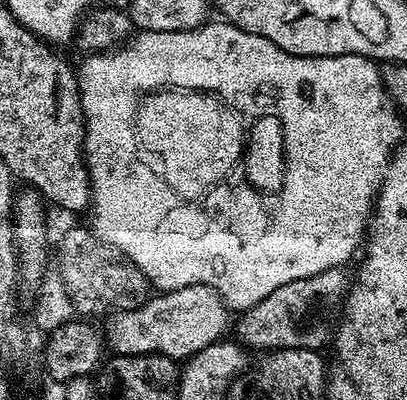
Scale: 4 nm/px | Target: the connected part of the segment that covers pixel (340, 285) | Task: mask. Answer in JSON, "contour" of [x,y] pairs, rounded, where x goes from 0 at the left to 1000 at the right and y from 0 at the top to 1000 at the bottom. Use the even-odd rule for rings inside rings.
{"contour":[[[823,665],[801,680],[693,710],[693,720],[663,730],[654,750],[634,750],[634,760],[587,788],[590,808],[575,815],[577,853],[619,880],[786,875],[803,855],[808,863],[821,825],[821,788],[860,713],[860,685],[850,678],[845,665]]]}

